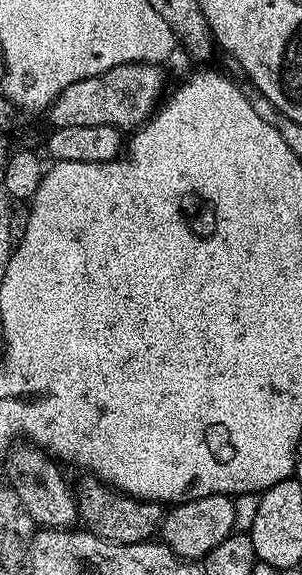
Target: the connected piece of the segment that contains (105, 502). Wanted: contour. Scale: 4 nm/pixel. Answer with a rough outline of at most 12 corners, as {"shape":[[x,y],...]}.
{"shape":[[102,478],[75,483],[78,518],[111,542],[146,542],[162,506]]}

